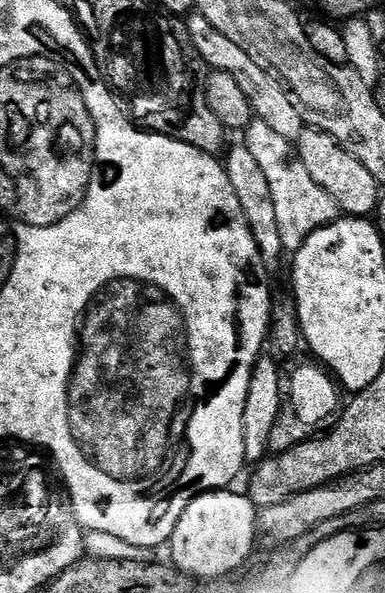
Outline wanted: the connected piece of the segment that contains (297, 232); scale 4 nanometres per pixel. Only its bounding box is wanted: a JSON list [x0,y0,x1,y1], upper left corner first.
[242,119,337,243]

